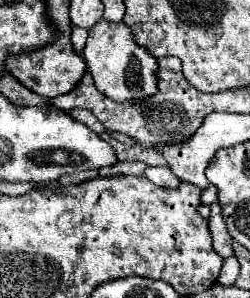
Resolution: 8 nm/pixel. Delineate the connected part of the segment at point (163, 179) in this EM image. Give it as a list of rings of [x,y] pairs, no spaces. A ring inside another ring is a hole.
[[[148,167],[144,171],[144,177],[148,177],[154,185],[158,185],[162,189],[174,189],[180,185],[176,175],[168,167]]]

